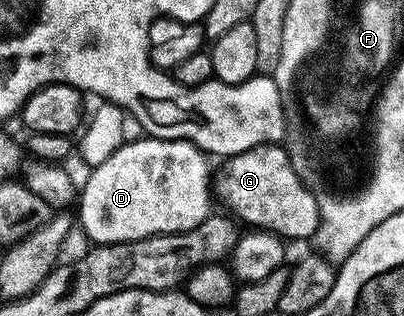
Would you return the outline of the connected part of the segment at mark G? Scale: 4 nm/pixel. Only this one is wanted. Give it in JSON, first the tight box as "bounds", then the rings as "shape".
{"bounds":[212,145,318,240],"shape":[[[281,145],[257,146],[248,152],[234,154],[221,165],[222,171],[219,174],[217,171],[212,186],[217,201],[219,198],[235,219],[243,223],[246,221],[250,228],[269,230],[283,240],[313,239],[318,231],[318,202],[314,192],[306,188],[296,176]]]}

